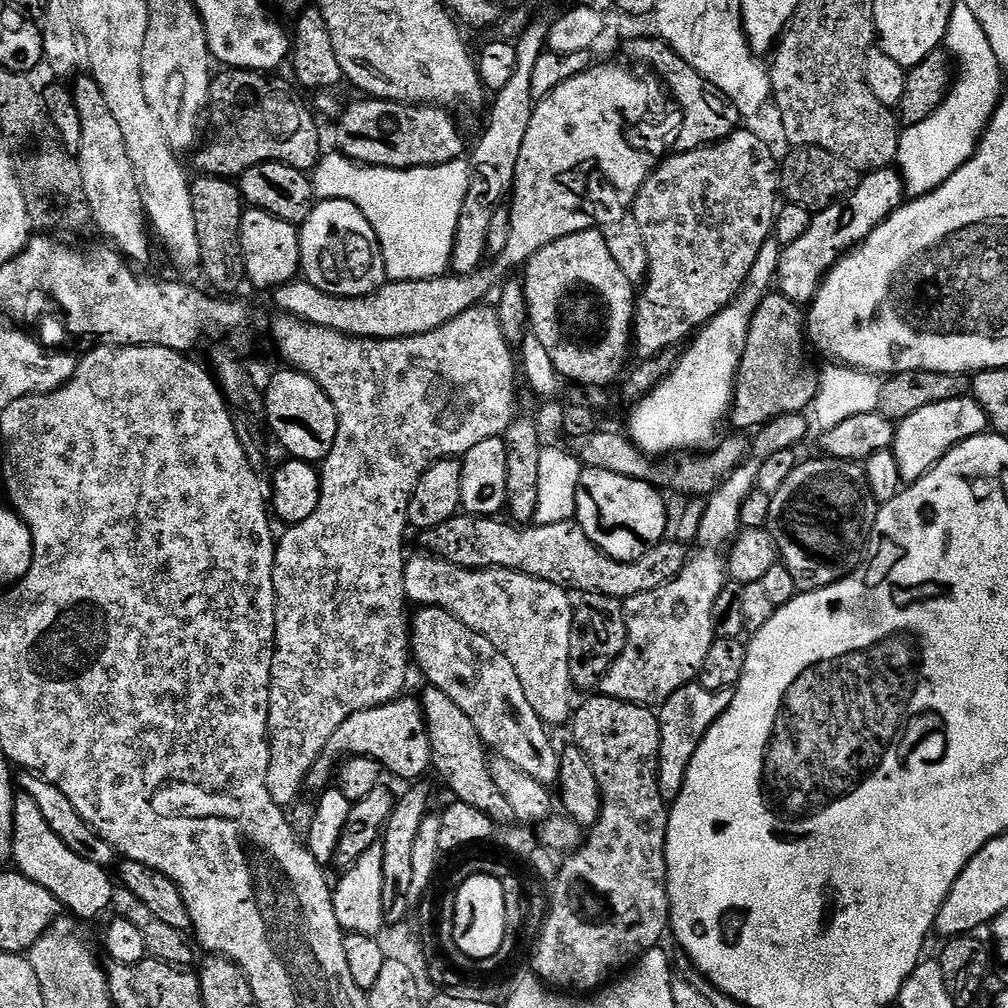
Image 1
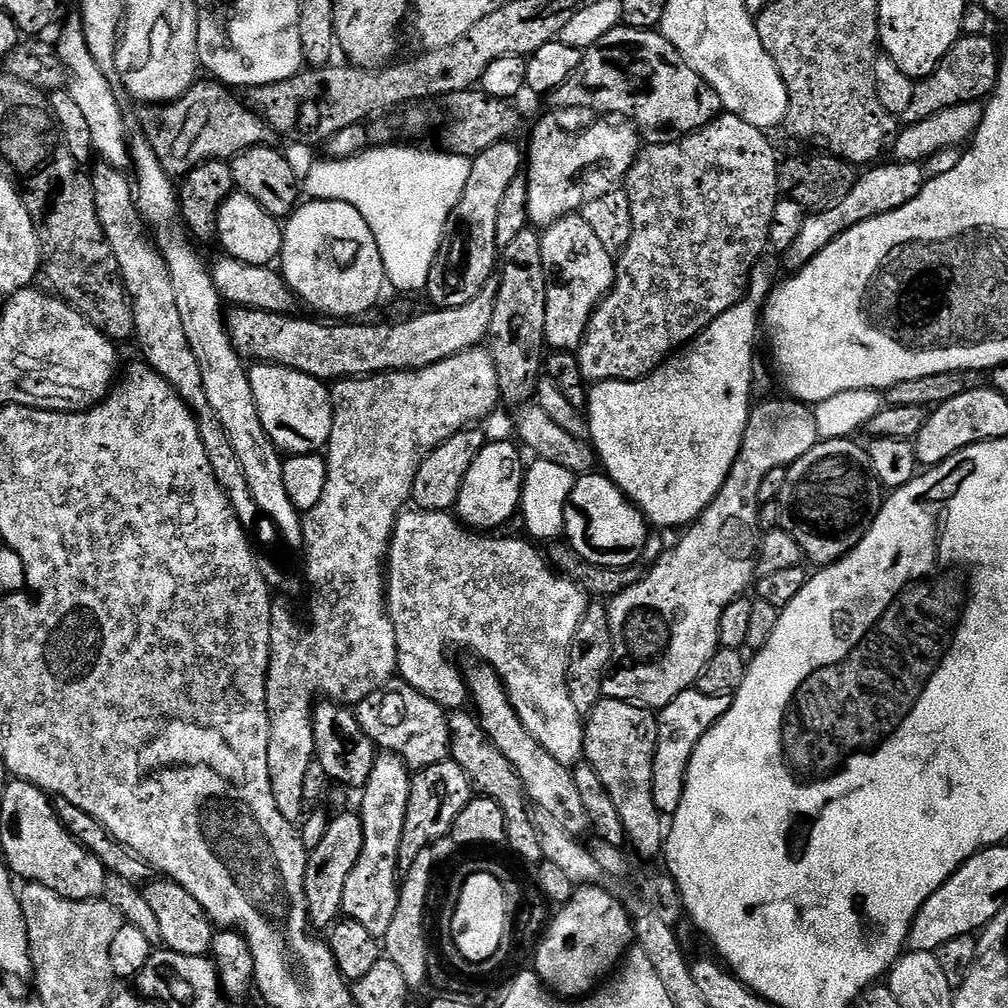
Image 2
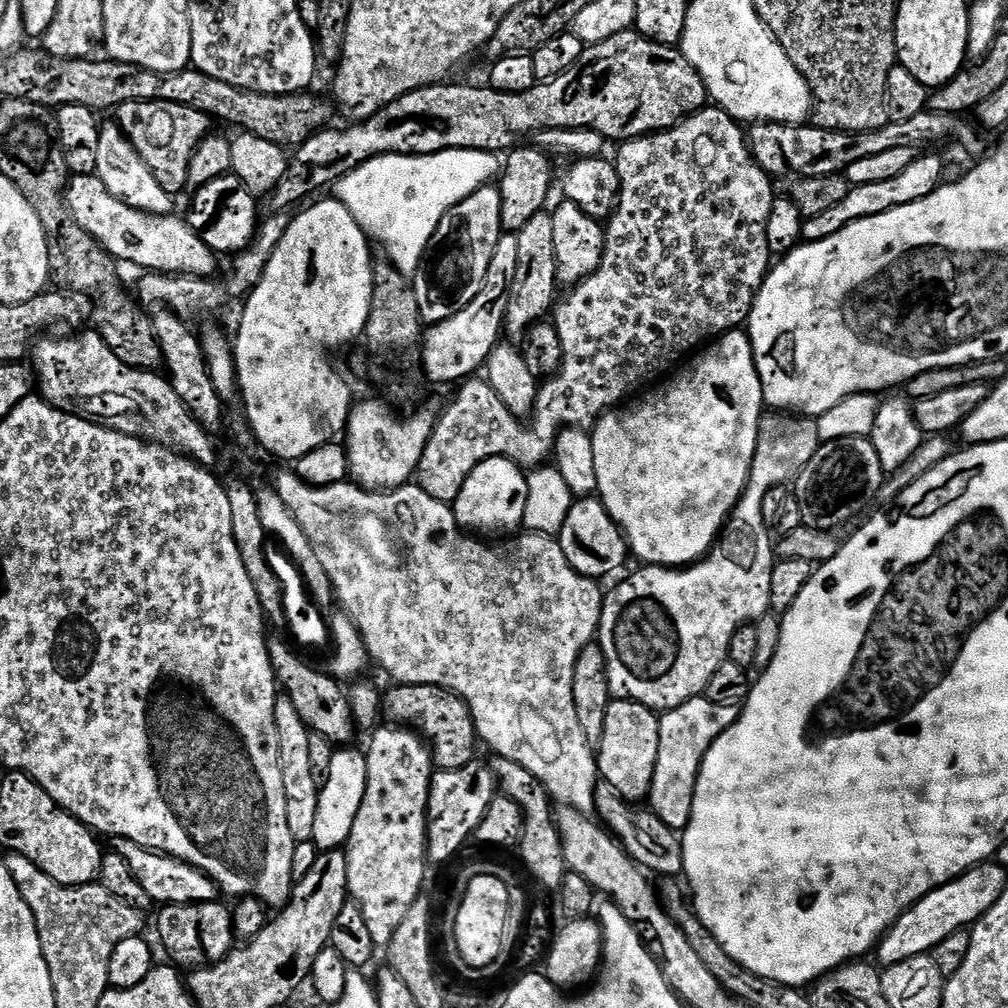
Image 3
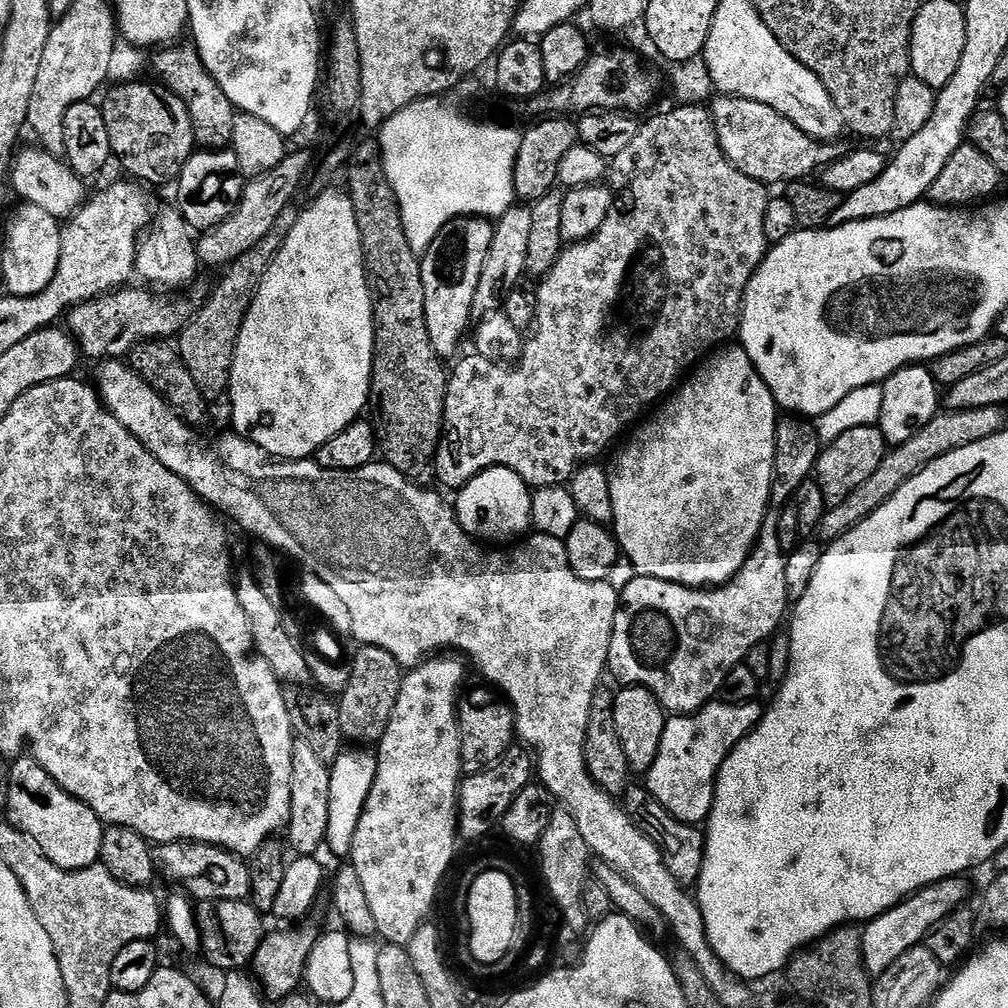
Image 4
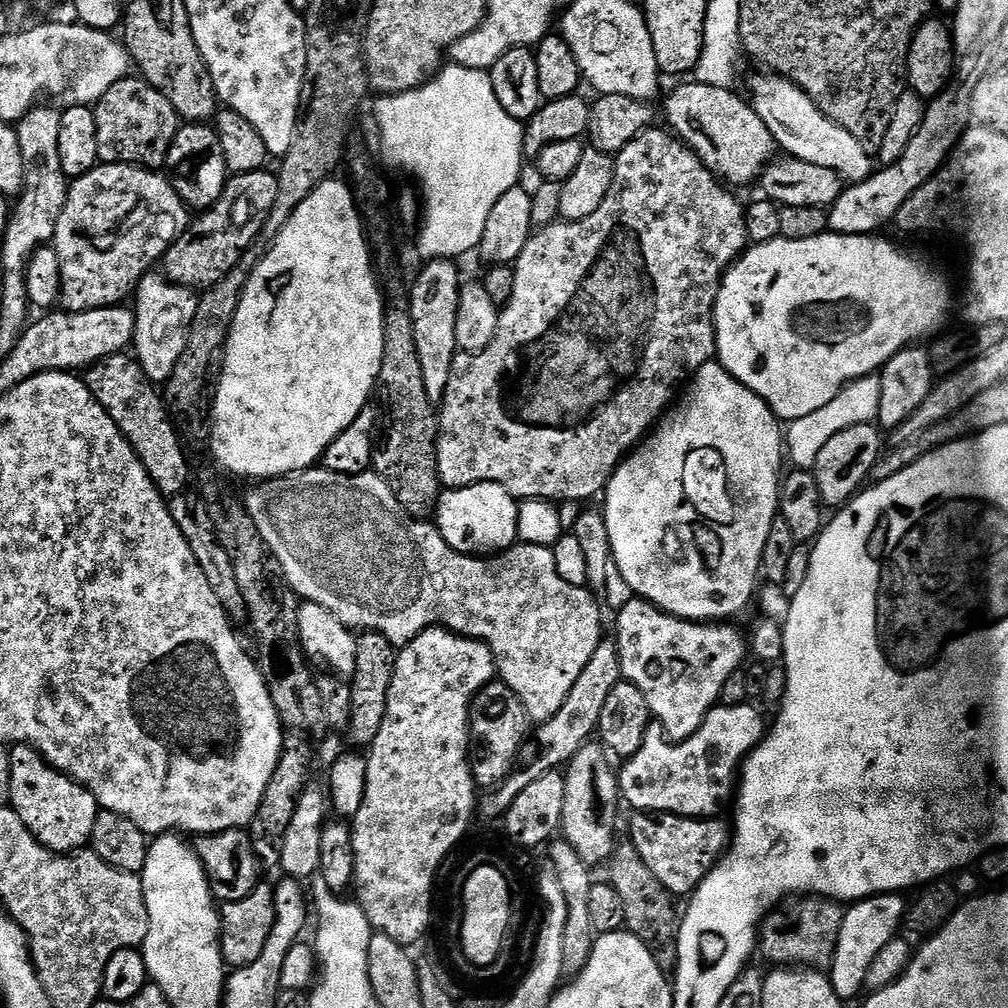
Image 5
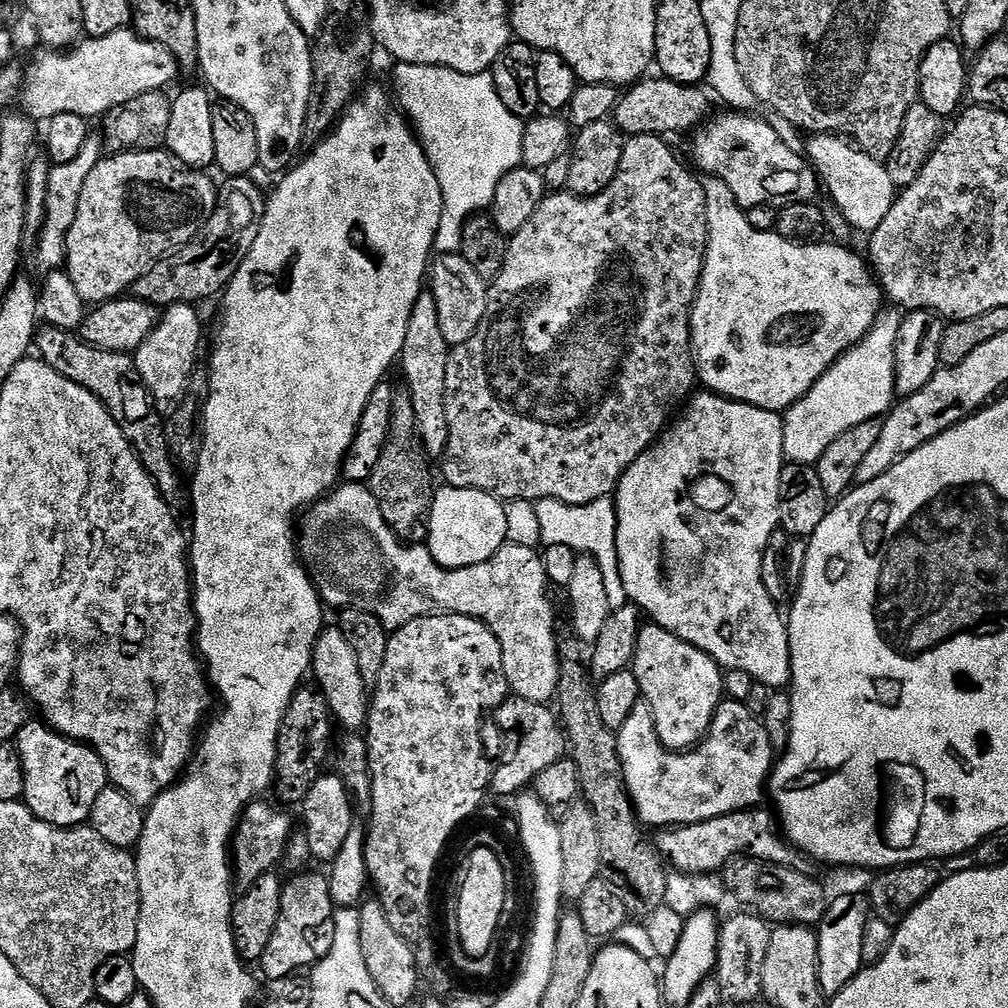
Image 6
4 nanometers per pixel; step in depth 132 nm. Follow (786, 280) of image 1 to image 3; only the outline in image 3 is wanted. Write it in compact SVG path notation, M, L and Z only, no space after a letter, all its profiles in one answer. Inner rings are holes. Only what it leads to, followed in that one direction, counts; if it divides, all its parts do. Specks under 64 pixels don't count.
M928 156L925 160L924 157L918 158L910 166L906 166L906 170L902 170L902 174L898 174L898 178L890 178L890 182L874 182L873 184L858 184L849 187L846 198L842 198L842 202L838 202L838 206L830 206L830 210L824 211L823 214L805 219L802 226L802 237L805 241L830 238L834 234L838 234L838 230L842 230L850 222L877 216L886 210L906 206L910 202L918 202L940 187L942 183L940 175L943 172L943 162L936 156Z

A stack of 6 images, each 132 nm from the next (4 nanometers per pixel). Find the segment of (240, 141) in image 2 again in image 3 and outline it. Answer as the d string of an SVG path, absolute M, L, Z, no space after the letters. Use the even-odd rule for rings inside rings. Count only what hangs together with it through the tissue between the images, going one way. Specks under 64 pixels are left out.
M135 100L134 102L126 102L121 108L115 109L114 120L120 125L120 129L128 135L142 160L150 166L150 170L154 174L154 178L158 178L158 186L162 186L162 190L166 190L170 194L177 194L176 192L189 187L188 167L190 166L190 158L197 146L204 141L205 135L209 133L209 116L198 110L190 110L190 106L178 106L174 102L166 102L165 100L155 100L154 102Z

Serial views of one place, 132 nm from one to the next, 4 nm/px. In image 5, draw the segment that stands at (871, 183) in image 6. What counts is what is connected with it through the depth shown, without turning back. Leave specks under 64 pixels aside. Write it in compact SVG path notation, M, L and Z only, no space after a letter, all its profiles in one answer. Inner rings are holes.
M779 74L767 75L753 82L750 103L755 112L763 115L777 145L783 151L785 148L788 151L785 153L791 159L805 160L814 166L826 166L826 170L834 170L844 182L864 180L872 175L872 160L851 127L844 127L831 120L793 80Z

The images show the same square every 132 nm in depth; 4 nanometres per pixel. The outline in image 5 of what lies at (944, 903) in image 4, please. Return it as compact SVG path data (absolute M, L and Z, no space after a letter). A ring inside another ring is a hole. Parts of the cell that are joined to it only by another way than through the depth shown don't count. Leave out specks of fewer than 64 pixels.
M896 894L873 896L851 905L852 909L844 912L844 921L840 927L838 943L835 945L835 959L830 965L832 986L842 998L849 998L862 988L862 962L873 960L883 944L897 939L896 923L901 923L902 916L896 913L901 897Z

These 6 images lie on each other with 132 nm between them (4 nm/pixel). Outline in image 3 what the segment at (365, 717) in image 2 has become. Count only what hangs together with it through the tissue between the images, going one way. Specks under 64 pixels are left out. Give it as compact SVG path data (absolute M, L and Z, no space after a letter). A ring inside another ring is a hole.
M398 684L392 687L396 688L383 693L383 719L389 725L403 726L419 733L430 745L432 759L439 771L458 770L477 759L478 737L474 718L461 696L433 684Z

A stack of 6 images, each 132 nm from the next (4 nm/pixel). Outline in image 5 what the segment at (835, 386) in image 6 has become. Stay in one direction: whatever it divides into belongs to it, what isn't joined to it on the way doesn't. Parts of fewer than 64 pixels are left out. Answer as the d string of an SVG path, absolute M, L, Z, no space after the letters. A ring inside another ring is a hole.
M875 375L864 376L861 380L853 380L844 385L842 391L833 400L826 402L822 410L814 410L814 414L806 414L806 418L791 421L786 428L786 456L791 467L796 470L808 470L815 465L818 450L834 438L834 434L842 434L842 430L850 430L850 426L866 424L877 419L876 411L880 401L880 381Z

